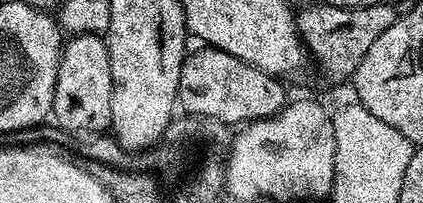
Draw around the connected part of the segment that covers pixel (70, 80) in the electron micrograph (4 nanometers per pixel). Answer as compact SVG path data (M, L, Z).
M74 34L64 43L55 84L52 117L65 130L105 132L111 126L113 77L109 63L109 44L101 34Z

